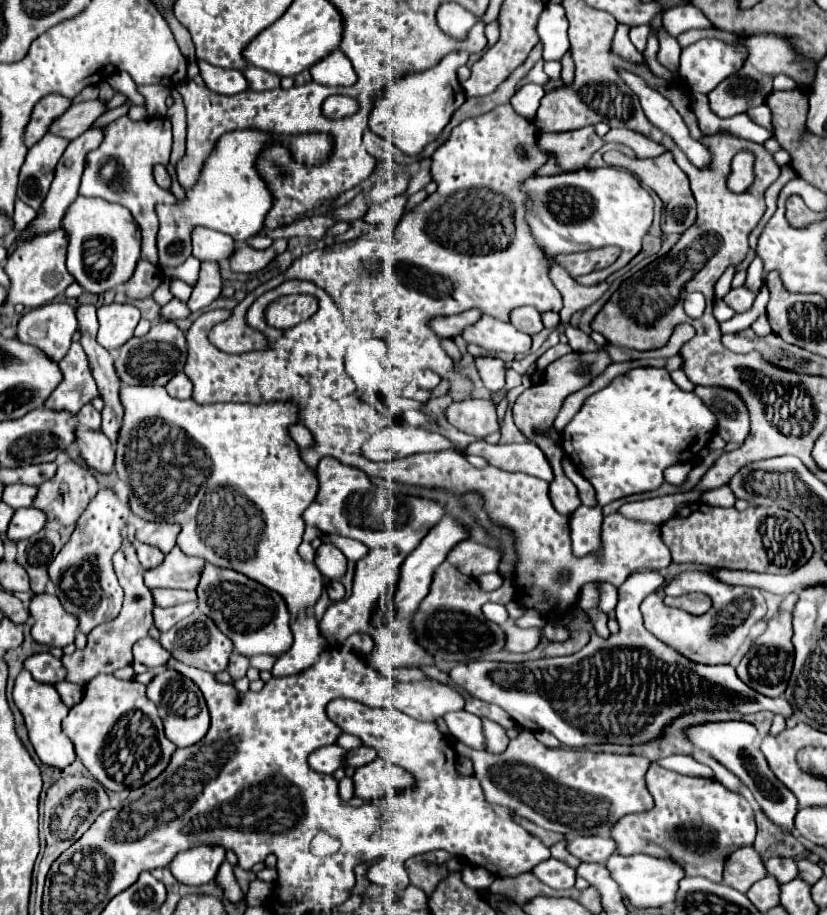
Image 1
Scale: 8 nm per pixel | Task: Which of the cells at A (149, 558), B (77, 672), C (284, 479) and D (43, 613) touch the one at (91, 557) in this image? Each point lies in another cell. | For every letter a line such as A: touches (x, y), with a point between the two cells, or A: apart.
A: apart
B: touches (118, 583)
C: touches (128, 505)
D: touches (67, 612)

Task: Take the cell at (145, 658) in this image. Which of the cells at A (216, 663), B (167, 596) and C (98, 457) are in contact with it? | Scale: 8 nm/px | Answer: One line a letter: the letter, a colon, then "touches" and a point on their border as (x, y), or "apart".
A: touches (163, 647)
B: apart
C: apart

